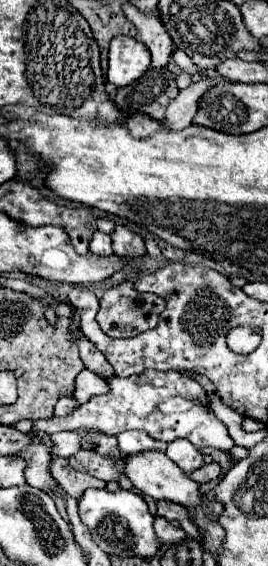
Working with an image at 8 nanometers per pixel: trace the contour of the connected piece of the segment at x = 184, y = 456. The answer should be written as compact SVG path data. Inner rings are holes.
M185 439L171 441L165 453L167 453L167 455L171 457L171 461L173 461L175 465L179 465L181 471L187 473L187 475L203 465L203 455L199 453L199 449L197 449L195 445L191 445L189 441L185 441Z

